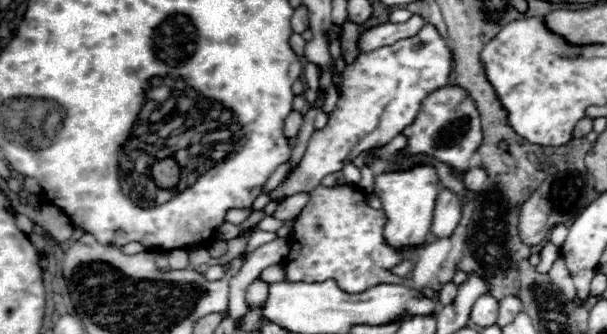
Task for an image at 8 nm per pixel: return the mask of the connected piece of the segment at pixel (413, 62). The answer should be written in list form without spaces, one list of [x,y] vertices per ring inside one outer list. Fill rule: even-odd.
[[[424,24],[412,38],[404,38],[392,46],[372,52],[362,52],[342,72],[342,94],[326,128],[312,134],[298,170],[294,170],[276,190],[272,190],[272,200],[298,192],[312,192],[316,186],[320,186],[326,174],[342,170],[344,164],[352,162],[362,152],[376,146],[386,146],[402,132],[404,126],[414,122],[420,102],[430,92],[448,84],[450,70],[452,48],[432,24]]]

